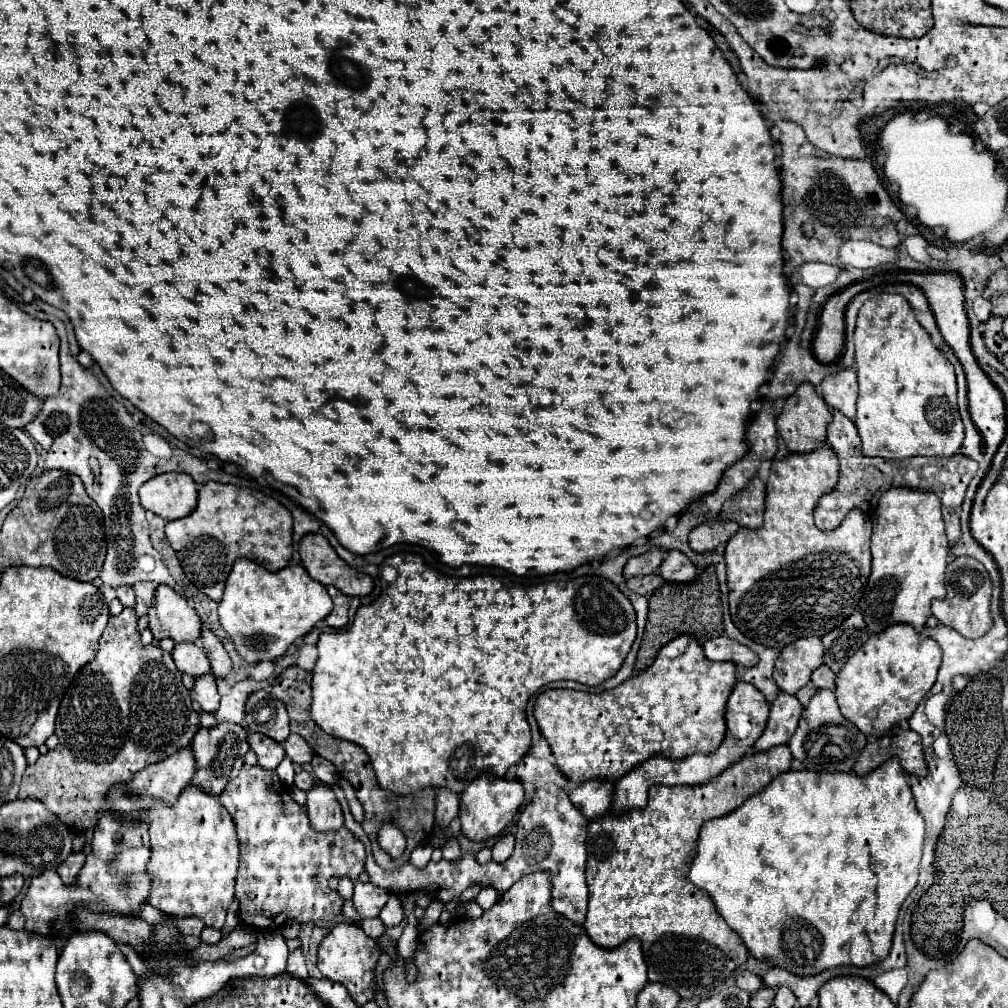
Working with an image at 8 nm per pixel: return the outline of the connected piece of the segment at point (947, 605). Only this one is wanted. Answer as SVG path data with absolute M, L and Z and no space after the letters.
M958 557L946 567L946 599L932 603L932 615L946 627L958 631L966 639L982 637L992 627L990 617L990 595L992 581L982 563L970 557Z

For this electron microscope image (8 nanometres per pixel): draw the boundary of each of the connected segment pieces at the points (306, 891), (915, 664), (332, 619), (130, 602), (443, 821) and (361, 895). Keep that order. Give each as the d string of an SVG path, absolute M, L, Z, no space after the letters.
M242 765L242 771L236 779L230 779L226 789L220 793L220 803L230 813L236 825L236 837L240 843L240 869L236 881L236 901L238 917L244 925L256 927L260 931L282 927L286 921L296 919L304 921L332 921L342 913L344 899L336 889L328 887L330 877L348 877L356 881L364 871L364 847L362 843L346 829L340 828L332 833L316 831L306 815L306 809L298 805L286 785L278 779L274 771L264 771L258 765Z
M894 625L872 635L836 677L836 699L842 715L864 735L884 735L896 723L910 719L922 697L936 683L942 651L934 639L922 639L910 625Z
M328 587L328 593L330 593L332 601L334 601L334 609L332 609L332 613L326 617L326 623L328 623L330 627L340 629L340 627L344 627L344 625L348 623L348 601L346 601L346 597L340 595L340 591L334 589L334 587Z
M118 587L116 589L116 593L118 593L118 599L120 599L120 603L124 605L124 607L134 607L134 591L132 591L132 587Z
M436 789L436 825L446 829L458 815L458 795L448 789Z
M358 881L354 885L352 901L354 901L354 907L356 907L360 919L366 919L366 917L378 917L380 911L384 909L388 897L390 897L388 891L382 891L380 887L376 887L372 883Z

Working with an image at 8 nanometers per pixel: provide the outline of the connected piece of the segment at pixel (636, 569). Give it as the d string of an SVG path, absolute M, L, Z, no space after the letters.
M652 549L652 551L644 553L644 555L630 557L630 561L624 567L624 579L656 573L660 563L662 563L662 559L664 559L664 551L662 549Z

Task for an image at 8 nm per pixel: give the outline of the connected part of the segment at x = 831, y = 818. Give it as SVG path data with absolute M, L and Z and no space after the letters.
M892 757L880 769L874 769L866 777L858 777L852 773L788 771L784 775L778 775L764 791L750 797L742 807L738 807L730 815L706 821L702 825L698 839L698 853L692 861L688 881L704 889L708 895L712 895L718 913L732 927L732 931L736 931L742 937L744 945L758 961L764 961L772 967L784 967L798 977L808 977L818 975L830 967L842 967L842 965L868 967L880 963L886 957L886 953L892 947L892 935L898 911L904 899L912 893L912 889L918 883L918 863L922 857L922 845L924 845L924 819L922 815L918 815L918 809L914 807L912 791L906 783L904 771L896 757Z

